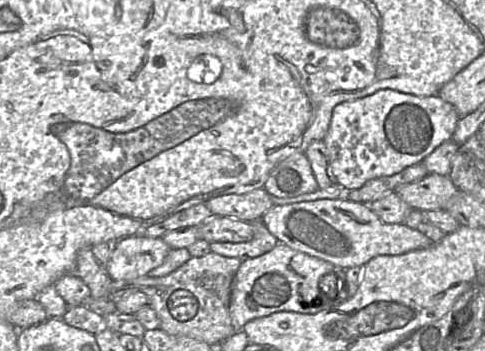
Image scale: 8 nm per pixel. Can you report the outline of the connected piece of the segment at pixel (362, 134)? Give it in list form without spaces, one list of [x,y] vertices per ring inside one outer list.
[[[381,89],[368,96],[339,103],[333,108],[329,128],[323,138],[331,171],[347,191],[359,189],[369,180],[397,174],[421,163],[438,146],[451,140],[460,117],[454,106],[438,95],[417,96],[393,89]]]

